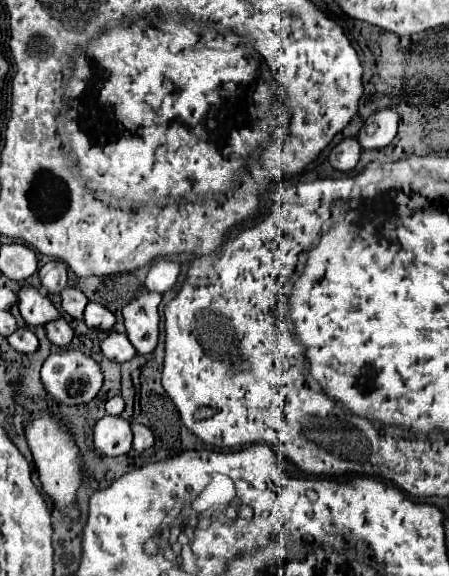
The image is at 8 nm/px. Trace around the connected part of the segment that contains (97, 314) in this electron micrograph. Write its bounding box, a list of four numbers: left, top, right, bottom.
[83,302,115,332]

